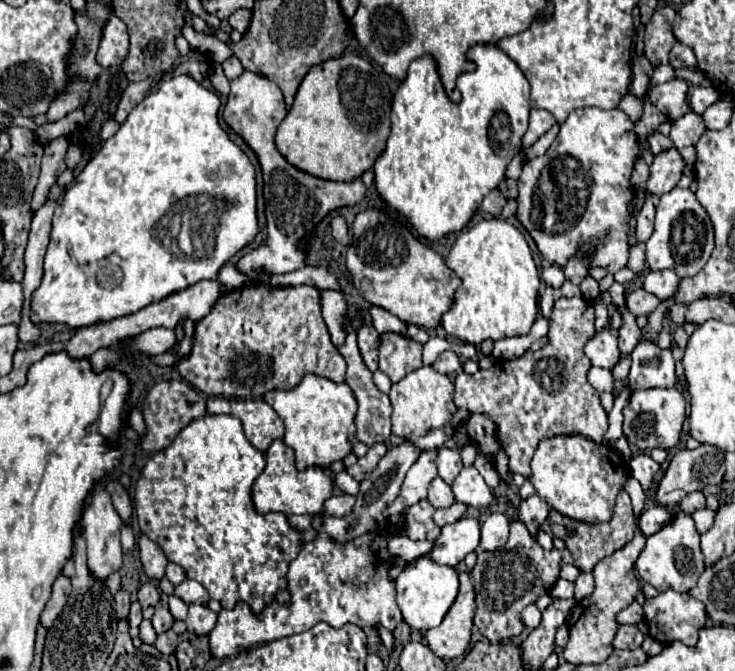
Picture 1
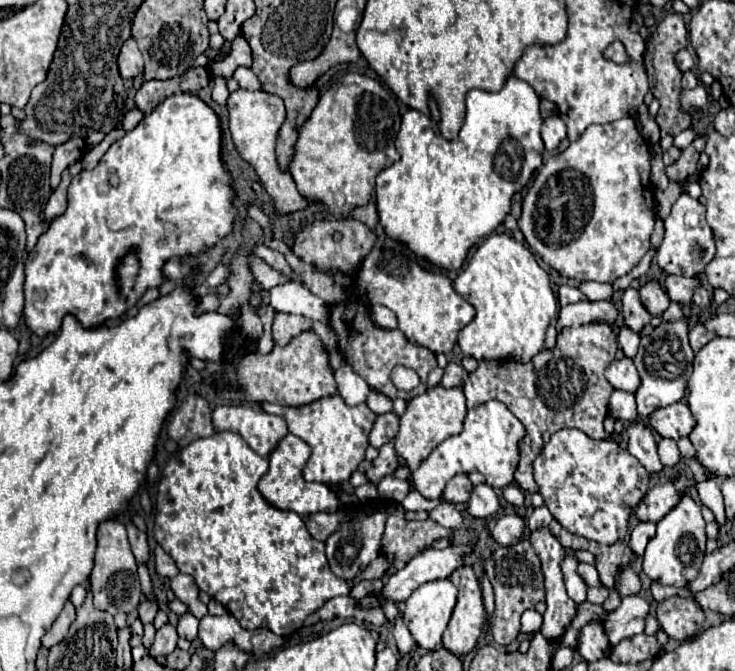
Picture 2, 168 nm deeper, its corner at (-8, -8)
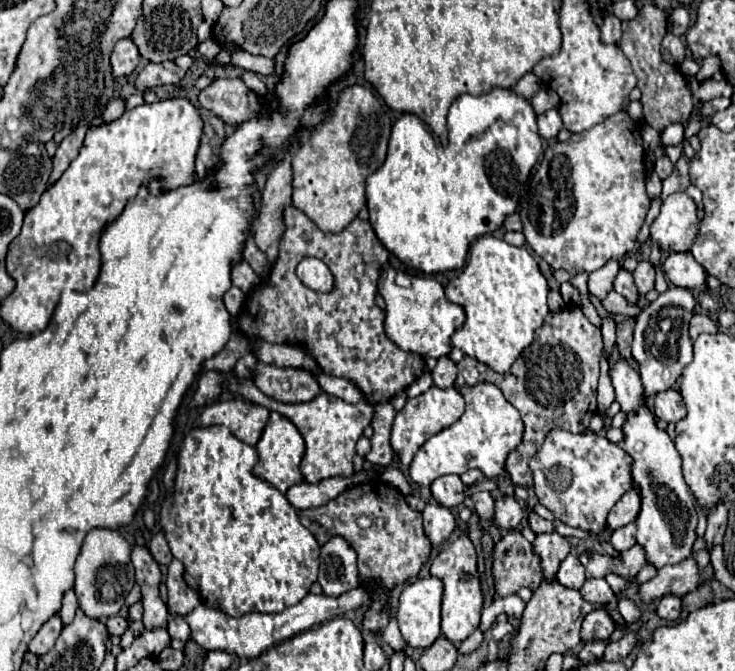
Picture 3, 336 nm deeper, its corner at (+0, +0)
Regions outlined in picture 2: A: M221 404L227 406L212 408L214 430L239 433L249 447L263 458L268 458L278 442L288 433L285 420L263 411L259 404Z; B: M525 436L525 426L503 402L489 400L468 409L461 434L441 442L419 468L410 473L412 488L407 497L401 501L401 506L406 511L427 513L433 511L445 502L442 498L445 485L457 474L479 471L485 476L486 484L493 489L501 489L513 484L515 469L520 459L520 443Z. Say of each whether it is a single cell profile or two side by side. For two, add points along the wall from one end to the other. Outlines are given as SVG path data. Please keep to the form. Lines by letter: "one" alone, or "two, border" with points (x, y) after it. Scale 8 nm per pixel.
A: one
B: two, border (412, 487), (428, 498), (441, 498)

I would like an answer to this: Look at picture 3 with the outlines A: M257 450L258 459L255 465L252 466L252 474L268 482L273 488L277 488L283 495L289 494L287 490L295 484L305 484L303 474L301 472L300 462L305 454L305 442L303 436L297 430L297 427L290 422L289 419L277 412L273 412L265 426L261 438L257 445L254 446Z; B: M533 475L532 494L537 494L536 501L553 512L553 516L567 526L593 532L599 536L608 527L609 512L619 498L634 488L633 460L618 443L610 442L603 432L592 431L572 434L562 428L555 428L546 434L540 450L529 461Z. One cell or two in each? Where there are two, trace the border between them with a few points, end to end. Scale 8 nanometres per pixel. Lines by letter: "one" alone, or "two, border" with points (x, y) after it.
A: one
B: one

